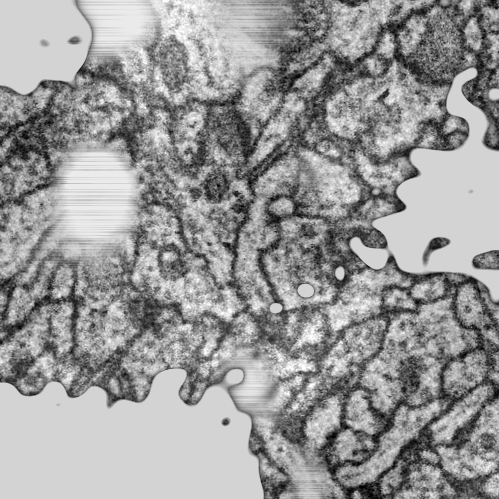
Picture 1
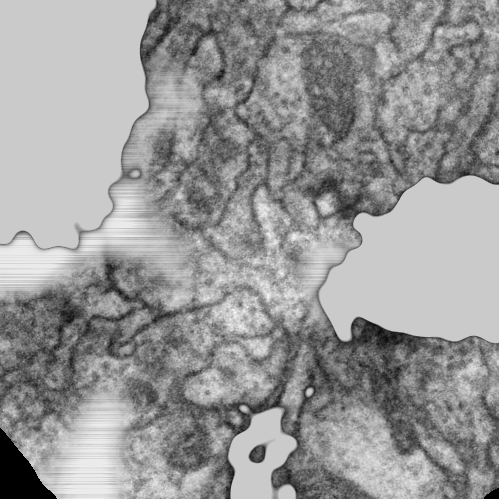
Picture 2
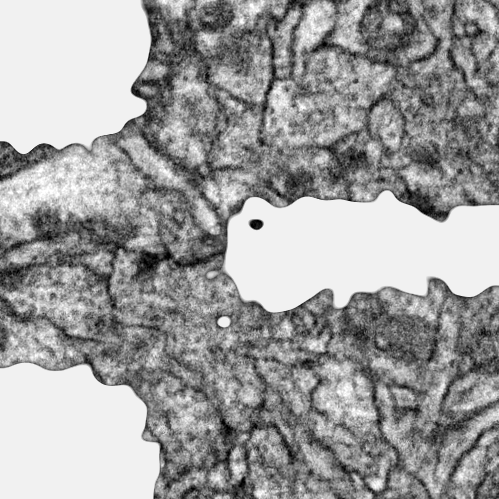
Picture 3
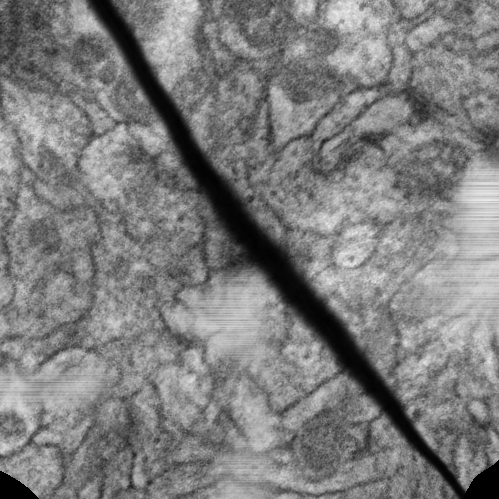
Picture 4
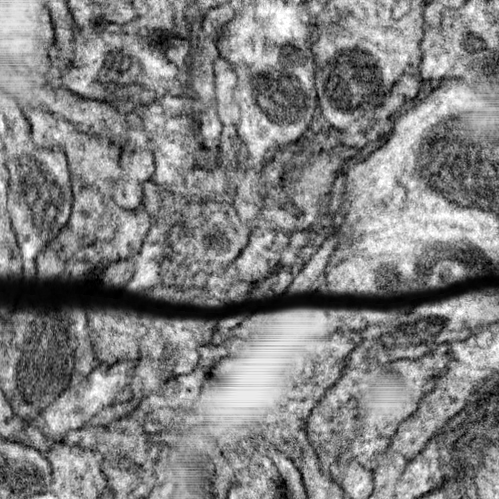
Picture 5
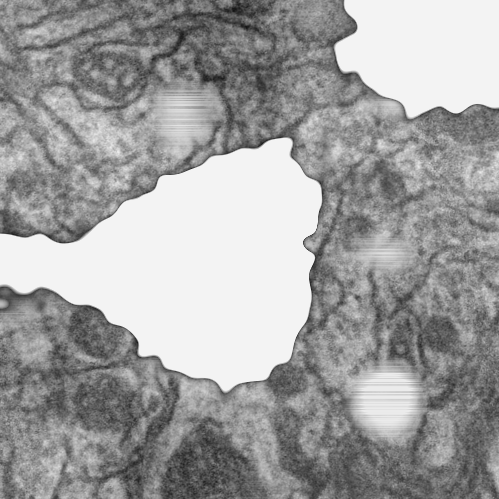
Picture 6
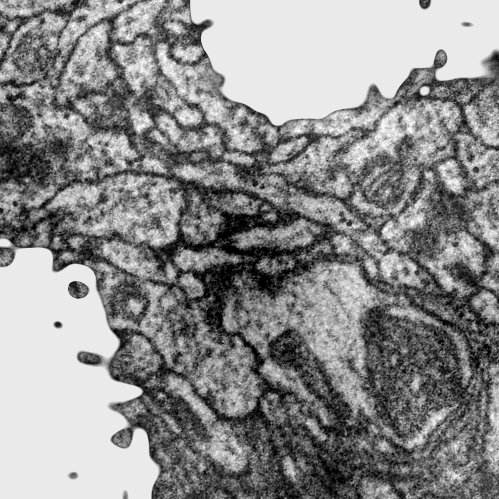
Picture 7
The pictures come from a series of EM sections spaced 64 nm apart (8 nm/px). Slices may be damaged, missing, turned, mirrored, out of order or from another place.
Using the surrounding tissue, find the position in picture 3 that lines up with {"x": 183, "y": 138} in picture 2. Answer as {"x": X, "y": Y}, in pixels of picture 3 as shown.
{"x": 419, "y": 177}

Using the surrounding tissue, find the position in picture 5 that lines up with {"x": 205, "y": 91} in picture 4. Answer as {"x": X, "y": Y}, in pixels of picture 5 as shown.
{"x": 346, "y": 178}

